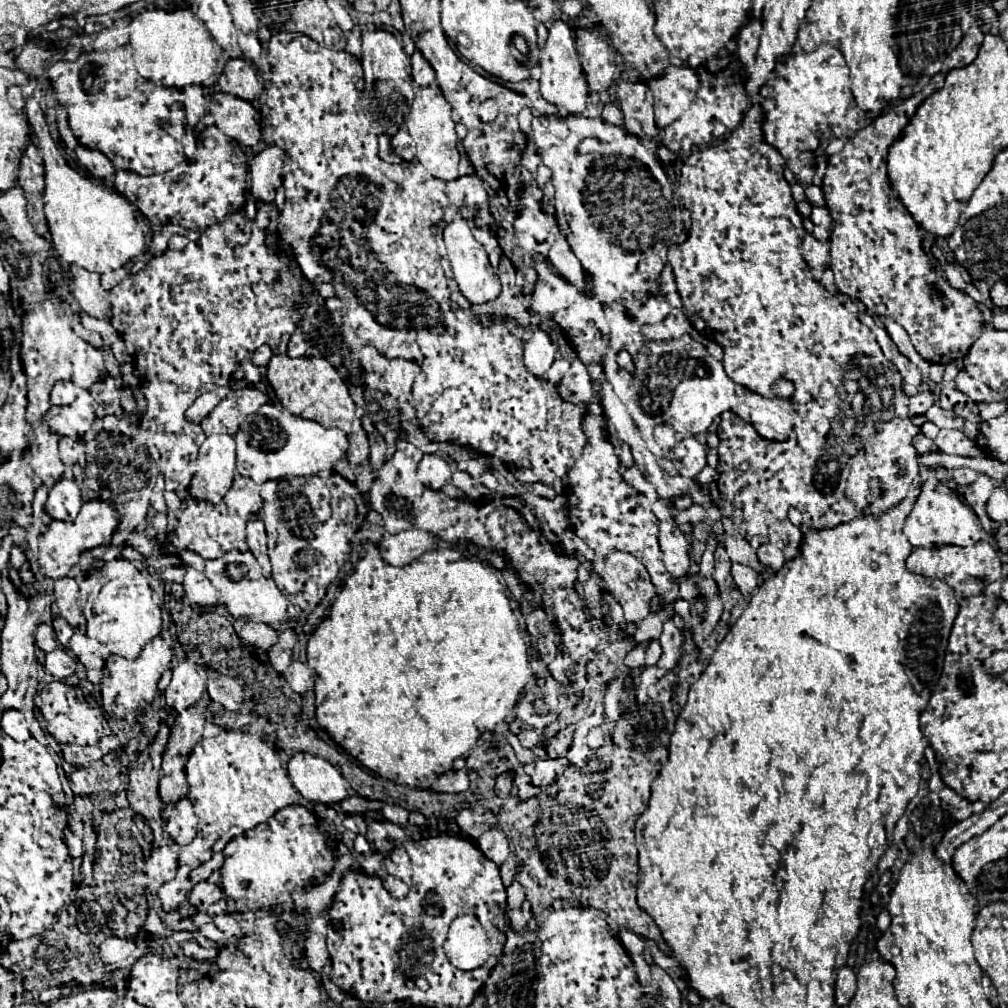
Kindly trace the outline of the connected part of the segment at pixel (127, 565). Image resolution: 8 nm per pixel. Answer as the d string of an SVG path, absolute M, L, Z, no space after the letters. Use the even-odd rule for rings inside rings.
M116 559L106 562L103 568L102 565L104 563L100 561L92 575L86 575L80 583L80 607L86 619L86 635L102 641L116 655L138 657L142 647L160 635L163 611L170 611L167 606L170 596L164 590L164 583L154 573L136 571L130 561Z

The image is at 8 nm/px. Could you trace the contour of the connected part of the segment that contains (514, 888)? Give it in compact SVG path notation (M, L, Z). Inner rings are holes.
M512 881L506 889L506 905L514 909L514 907L520 907L522 901L524 901L524 889L518 881Z

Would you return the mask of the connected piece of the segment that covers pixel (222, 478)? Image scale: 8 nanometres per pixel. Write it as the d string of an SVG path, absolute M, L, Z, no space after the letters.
M228 433L208 435L200 445L198 471L190 485L190 495L208 503L220 503L234 479L234 437Z

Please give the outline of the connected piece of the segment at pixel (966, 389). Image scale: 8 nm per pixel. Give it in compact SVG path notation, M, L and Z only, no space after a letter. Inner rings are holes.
M960 371L960 375L954 379L956 389L960 389L964 395L968 395L973 401L975 400L991 400L991 393L987 394L988 386L980 381L974 381L966 375L966 371Z

